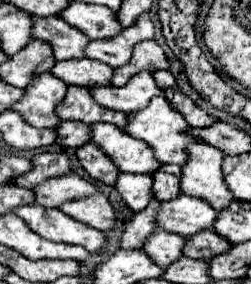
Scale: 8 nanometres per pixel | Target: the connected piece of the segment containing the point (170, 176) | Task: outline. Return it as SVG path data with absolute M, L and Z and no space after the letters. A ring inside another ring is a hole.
M162 165L152 177L154 177L154 197L156 199L168 201L180 195L180 167Z

